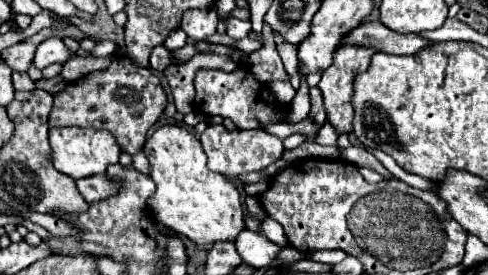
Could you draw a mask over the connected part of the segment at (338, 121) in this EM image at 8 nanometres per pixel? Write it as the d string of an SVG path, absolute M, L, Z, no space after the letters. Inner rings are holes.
M343 45L335 51L333 55L333 65L329 69L325 69L319 89L323 93L323 105L325 105L325 113L327 113L327 121L331 123L331 127L337 131L337 135L341 133L351 133L351 121L353 121L353 105L351 105L351 97L353 97L353 81L357 73L363 73L369 63L371 63L371 55L377 53L379 49L373 47L361 47L361 45Z

